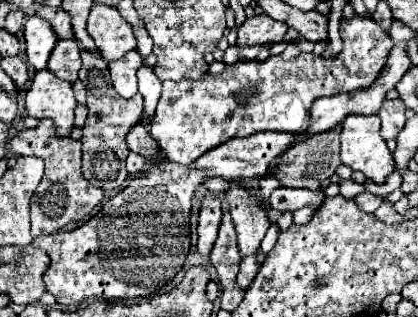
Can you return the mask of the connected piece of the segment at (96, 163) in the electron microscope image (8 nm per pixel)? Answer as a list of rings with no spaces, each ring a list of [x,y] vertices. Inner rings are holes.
[[[96,55],[96,67],[84,67],[80,69],[80,79],[86,85],[86,107],[88,107],[88,119],[86,125],[82,127],[82,175],[96,187],[110,191],[116,187],[122,187],[128,179],[126,171],[126,157],[128,157],[128,147],[126,147],[126,135],[128,131],[136,125],[142,123],[142,113],[144,113],[144,99],[140,93],[132,99],[122,99],[116,95],[116,89],[112,87],[108,79],[108,63]]]

